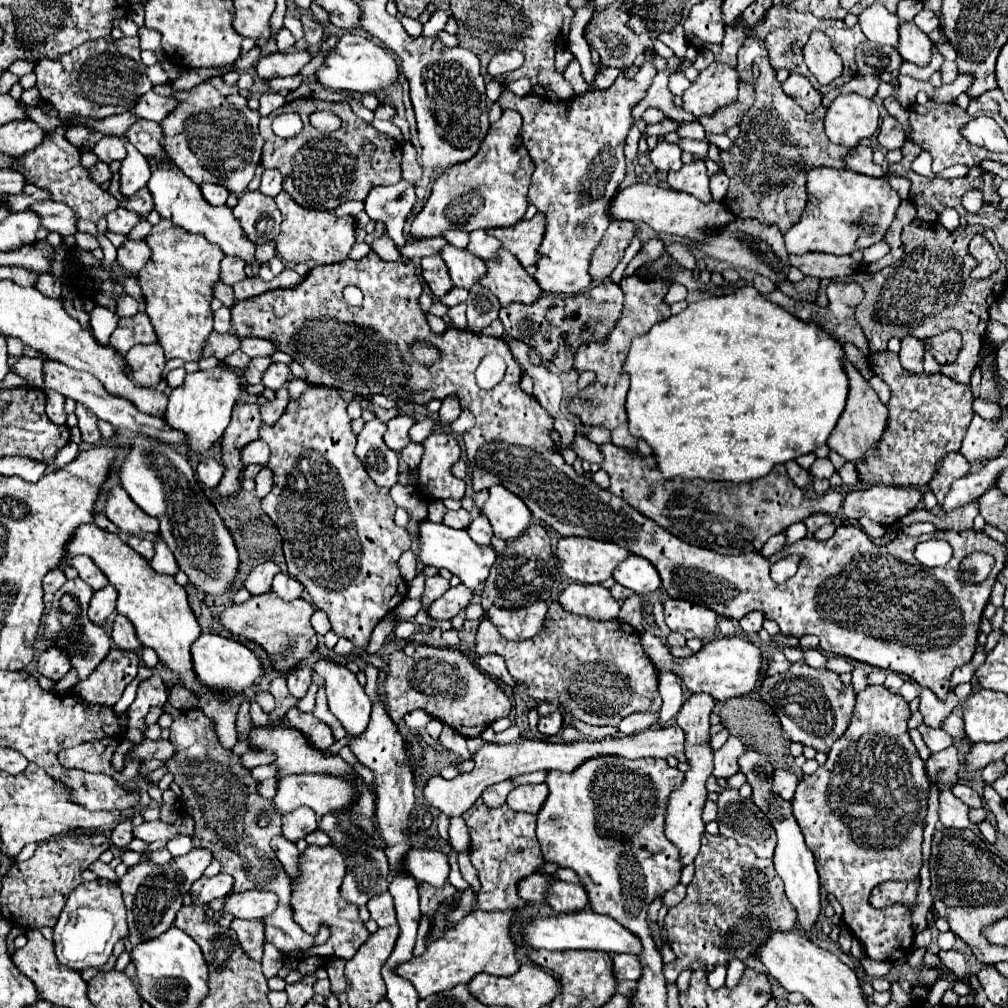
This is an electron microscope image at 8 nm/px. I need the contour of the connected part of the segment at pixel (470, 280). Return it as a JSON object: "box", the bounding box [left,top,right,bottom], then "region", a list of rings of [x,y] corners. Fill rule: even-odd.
{"box":[440,245,486,289],"region":[[[446,245],[446,249],[442,249],[440,257],[444,259],[444,263],[448,267],[448,273],[450,273],[450,279],[454,283],[454,287],[470,289],[486,273],[484,261],[474,257],[466,249],[458,249],[454,245]]]}

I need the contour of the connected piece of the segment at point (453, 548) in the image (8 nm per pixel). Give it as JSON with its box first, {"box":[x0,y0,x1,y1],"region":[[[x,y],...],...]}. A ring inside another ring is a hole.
{"box":[416,521,496,589],"region":[[[422,521],[416,529],[416,537],[418,537],[418,549],[416,549],[418,559],[424,565],[448,569],[468,589],[480,589],[480,585],[488,579],[488,571],[490,571],[492,563],[496,561],[496,553],[492,551],[492,547],[476,545],[464,529],[458,531],[458,529],[450,529],[450,527],[442,525],[442,523]]]}

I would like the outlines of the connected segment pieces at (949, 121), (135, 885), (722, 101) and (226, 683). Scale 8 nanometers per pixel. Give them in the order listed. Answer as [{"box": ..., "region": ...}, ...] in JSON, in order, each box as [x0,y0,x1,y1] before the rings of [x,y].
[{"box":[908,101,992,173],"region":[[[928,101],[926,105],[910,105],[908,107],[910,111],[910,141],[916,143],[922,151],[928,151],[932,155],[932,169],[934,173],[940,173],[942,169],[946,167],[952,167],[956,163],[964,163],[968,167],[972,165],[978,165],[980,161],[984,159],[992,159],[992,151],[984,149],[984,147],[976,147],[976,145],[970,145],[962,135],[960,135],[960,129],[962,129],[962,121],[970,121],[970,115],[966,111],[962,111],[958,105],[954,103],[934,103],[934,101]]]},{"box":[118,849,212,945],"region":[[[192,849],[188,855],[172,859],[164,865],[140,861],[138,865],[128,869],[128,873],[118,881],[118,887],[122,889],[122,899],[128,909],[128,927],[130,927],[128,939],[132,945],[158,937],[160,933],[172,927],[176,913],[182,907],[182,897],[188,893],[190,885],[202,877],[210,861],[212,853],[208,849]]]},{"box":[682,63,738,117],"region":[[[712,63],[682,95],[682,109],[702,117],[712,115],[718,107],[728,105],[738,95],[738,73],[726,63]]]},{"box":[190,633,262,699],"region":[[[202,633],[190,647],[190,655],[194,659],[194,673],[196,673],[198,681],[208,691],[220,695],[222,699],[230,699],[230,697],[242,693],[256,681],[256,677],[262,675],[262,665],[250,649],[246,649],[242,643],[238,643],[234,639],[226,639],[226,637],[214,635],[214,633]]]}]

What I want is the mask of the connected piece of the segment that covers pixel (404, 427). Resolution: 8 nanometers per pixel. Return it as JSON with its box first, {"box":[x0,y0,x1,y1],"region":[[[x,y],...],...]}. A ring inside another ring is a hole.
{"box":[384,415,414,453],"region":[[[398,415],[394,419],[390,419],[386,423],[386,433],[384,433],[384,441],[390,449],[394,449],[396,453],[402,451],[410,441],[408,441],[408,429],[414,425],[414,419],[408,415]]]}

